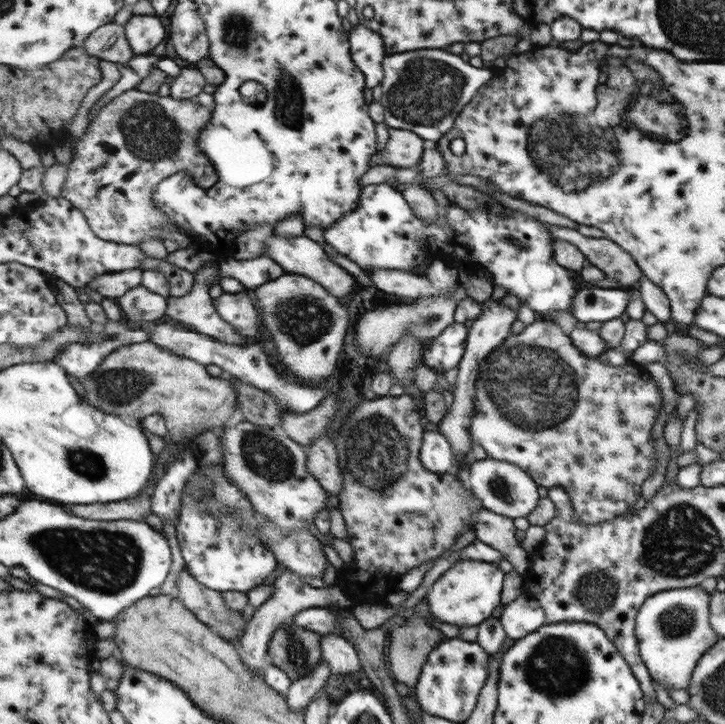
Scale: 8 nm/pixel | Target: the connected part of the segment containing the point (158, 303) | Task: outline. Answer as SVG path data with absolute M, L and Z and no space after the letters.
M143 285L133 288L117 301L124 310L125 318L136 321L139 325L160 320L168 308L167 296L156 294Z

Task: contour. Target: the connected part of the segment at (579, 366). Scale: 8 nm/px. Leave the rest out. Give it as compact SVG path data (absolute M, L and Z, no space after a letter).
M536 320L530 326L526 326L519 334L510 335L503 344L485 360L483 372L476 382L476 395L474 395L475 412L470 419L470 436L474 442L479 444L487 452L487 456L496 460L505 460L519 466L526 474L529 474L538 486L544 488L562 487L562 490L569 494L570 502L575 510L575 519L579 523L597 525L604 521L612 521L621 514L634 510L638 498L642 498L642 483L646 477L655 469L655 440L654 424L658 420L660 412L660 388L646 370L634 368L634 366L606 366L600 362L600 358L591 358L581 354L573 339L552 320Z

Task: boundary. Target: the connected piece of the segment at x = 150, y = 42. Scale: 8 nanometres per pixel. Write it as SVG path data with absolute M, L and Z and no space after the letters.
M133 16L125 28L136 55L150 55L154 48L166 40L168 30L165 23L164 18L159 16Z

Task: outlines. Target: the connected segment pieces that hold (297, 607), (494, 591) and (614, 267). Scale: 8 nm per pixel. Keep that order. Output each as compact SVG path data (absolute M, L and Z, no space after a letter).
M281 566L281 569L282 574L271 584L273 586L272 596L268 597L255 609L255 613L245 626L245 632L238 646L243 661L246 662L249 670L253 670L253 673L262 673L259 670L262 668L264 658L266 658L268 644L272 640L272 634L285 622L285 619L291 618L297 612L302 612L310 607L320 608L325 606L325 604L341 604L344 607L351 608L356 604L355 598L346 593L342 585L335 584L334 586L326 587L326 589L315 588L304 583L300 576L292 572L288 567Z
M462 559L446 570L435 583L428 588L426 600L429 602L430 612L440 622L454 624L454 626L476 626L492 616L492 612L500 606L504 572L486 561Z
M547 225L554 238L574 244L592 265L623 285L632 285L643 277L643 272L629 252L613 240L586 237L576 229Z

